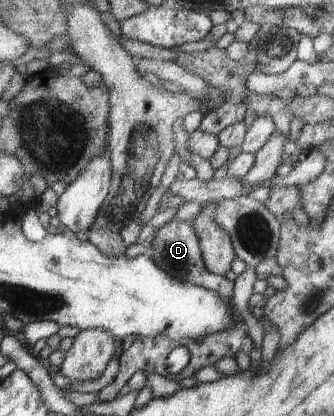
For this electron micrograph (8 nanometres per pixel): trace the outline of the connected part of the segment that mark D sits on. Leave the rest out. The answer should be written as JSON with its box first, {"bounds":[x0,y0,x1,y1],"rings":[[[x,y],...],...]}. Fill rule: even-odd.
{"bounds":[150,221,233,302],"rings":[[[171,221],[167,222],[163,227],[156,229],[151,241],[150,254],[160,266],[173,277],[182,282],[189,282],[204,288],[209,288],[220,293],[222,298],[228,302],[233,297],[233,281],[232,277],[223,277],[211,273],[202,258],[200,241],[194,232],[192,221]]]}

